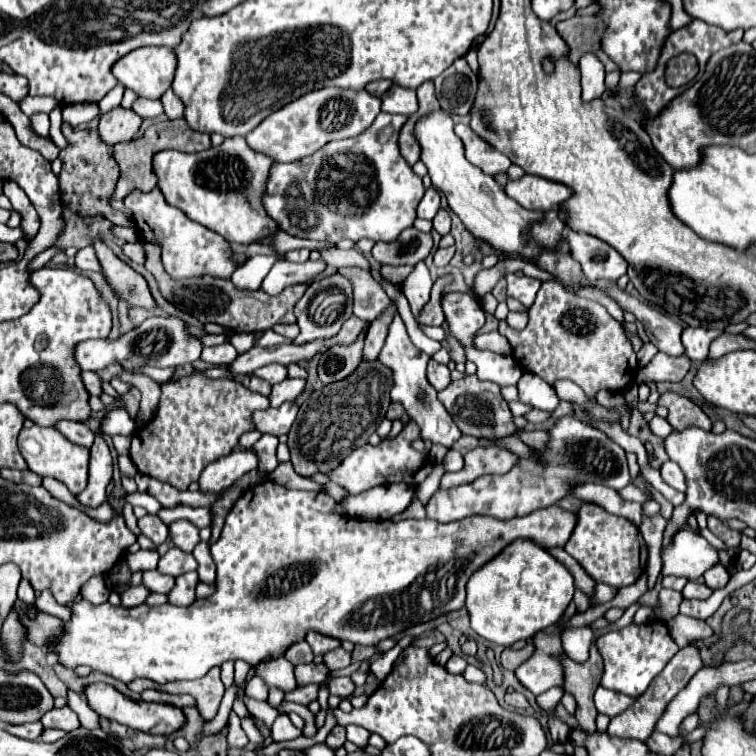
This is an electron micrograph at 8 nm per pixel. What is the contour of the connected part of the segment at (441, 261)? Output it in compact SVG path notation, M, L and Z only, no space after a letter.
M455 246L439 248L434 254L434 262L441 267L447 266L447 264L449 264L449 260L453 258L454 254Z

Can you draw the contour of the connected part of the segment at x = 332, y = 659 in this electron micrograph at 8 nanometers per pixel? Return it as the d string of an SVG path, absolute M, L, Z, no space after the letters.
M337 648L333 652L329 652L329 656L323 658L325 666L329 668L329 672L335 672L335 670L341 670L341 668L347 668L349 662L351 662L351 654L345 652L343 648Z

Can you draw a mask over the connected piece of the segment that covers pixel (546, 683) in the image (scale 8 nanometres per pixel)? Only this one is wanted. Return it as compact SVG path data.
M539 632L535 636L535 654L515 670L517 680L527 686L535 696L553 686L563 686L563 668L553 658L561 652L563 650L559 634L547 636Z

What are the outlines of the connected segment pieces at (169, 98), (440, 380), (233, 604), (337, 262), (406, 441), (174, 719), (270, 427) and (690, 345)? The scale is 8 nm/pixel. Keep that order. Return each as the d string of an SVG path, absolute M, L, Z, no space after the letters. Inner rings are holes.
M169 88L163 96L161 96L161 102L163 102L163 108L165 108L165 114L169 118L183 118L183 104L181 100L175 96L175 92Z
M433 358L429 360L429 366L427 366L427 380L429 384L435 388L435 390L443 390L449 386L449 368L445 364L439 364L435 362Z
M265 480L259 482L255 486L251 486L235 504L233 508L227 512L225 516L225 524L221 530L221 538L211 546L211 556L215 560L217 566L217 580L215 580L215 592L209 598L199 598L193 604L185 606L185 608L177 608L171 604L163 604L163 606L147 606L141 604L137 608L125 608L125 606L111 606L109 602L99 604L99 606L91 606L91 602L81 600L75 602L71 606L73 616L65 626L65 634L59 638L57 644L51 646L51 650L59 656L59 662L65 664L67 668L75 668L79 664L85 664L97 672L109 674L121 682L131 682L135 678L151 678L159 684L171 682L171 680L195 680L205 676L213 666L221 666L227 660L245 660L251 666L255 666L257 662L261 662L263 658L281 658L283 652L305 640L305 634L309 630L337 638L337 640L349 640L353 644L365 644L365 646L373 646L383 638L395 638L397 634L401 634L403 630L415 626L415 624L423 624L429 620L435 620L437 616L443 616L447 612L459 610L465 604L465 582L467 578L485 562L489 562L493 556L497 556L507 544L511 544L517 538L531 538L535 540L539 546L543 546L545 550L551 548L563 548L563 544L569 540L571 532L577 526L577 514L569 512L561 506L549 506L543 510L535 510L527 516L521 518L511 518L511 520L497 520L491 516L467 516L465 520L457 520L457 522L449 522L449 524L439 524L435 520L423 518L423 520L359 520L359 518L347 518L345 514L337 514L335 506L333 506L333 498L329 498L327 494L321 492L305 492L305 490L289 490L277 482Z
M335 248L335 250L323 252L321 256L335 270L345 268L345 266L357 266L357 268L363 268L363 270L369 270L371 272L371 266L369 266L367 258L363 254L359 254L357 250L339 250L339 248Z
M409 420L407 426L395 438L385 438L377 446L365 444L365 446L353 450L349 456L345 456L345 460L341 460L341 464L337 468L329 470L329 474L325 474L325 476L331 482L339 484L349 494L359 494L373 486L391 484L391 482L405 482L407 486L415 488L433 472L433 462L429 462L423 452L417 452L411 446L413 440L417 440L417 438L419 438L417 422Z
M89 684L85 688L85 696L87 696L87 702L89 706L103 718L107 720L115 720L119 724L125 724L133 730L141 730L141 732L147 732L147 734L161 734L161 736L169 736L177 730L181 730L185 726L185 714L181 708L177 706L169 706L169 704L155 704L155 702L143 702L143 700L131 700L127 696L123 696L119 690L115 690L113 686L109 684Z
M285 402L277 408L269 406L267 410L255 410L251 422L255 430L261 434L269 432L273 436L281 436L289 432L295 416L297 416L297 406L293 402Z
M685 328L683 330L683 346L685 346L685 356L691 358L693 362L703 362L709 354L709 344L715 340L721 332L719 330L705 330L705 328Z

